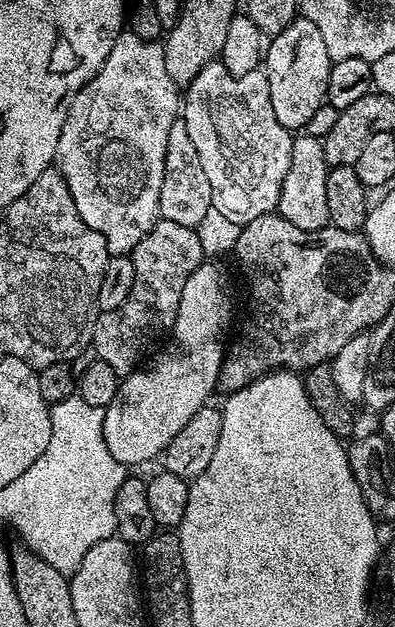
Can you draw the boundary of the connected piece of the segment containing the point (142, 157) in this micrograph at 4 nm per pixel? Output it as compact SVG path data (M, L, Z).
M129 29L123 30L117 37L117 41L113 41L113 49L109 49L109 57L105 57L105 65L101 65L97 74L76 95L71 96L65 110L67 116L61 125L61 138L57 140L54 166L65 179L69 193L73 193L73 205L77 205L77 213L81 213L81 221L85 221L89 229L105 237L108 256L130 255L137 241L141 241L141 237L145 237L145 233L149 233L149 229L153 229L153 225L160 218L159 202L161 201L161 185L165 181L165 149L169 141L169 129L173 129L173 125L181 115L181 89L175 84L173 77L169 77L169 72L165 69L163 43L137 37L137 33Z

